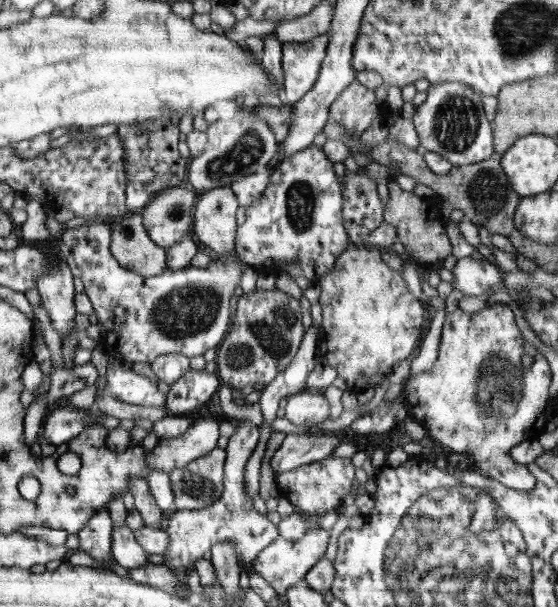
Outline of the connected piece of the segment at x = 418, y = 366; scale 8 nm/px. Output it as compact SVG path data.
M444 309L434 310L430 329L427 332L427 337L423 340L423 345L420 347L420 353L410 360L411 371L408 381L421 373L425 373L425 371L430 371L433 363L437 360L445 316Z

